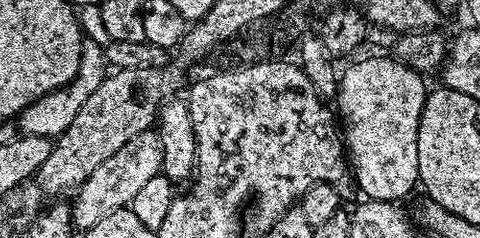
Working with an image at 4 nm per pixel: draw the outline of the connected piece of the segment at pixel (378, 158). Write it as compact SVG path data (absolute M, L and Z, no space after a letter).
M393 56L387 57L370 57L367 61L358 61L346 74L344 72L340 77L340 98L342 97L342 117L346 120L346 129L344 125L344 145L348 150L348 161L352 166L352 177L358 180L360 188L366 192L365 196L372 201L392 201L401 202L401 197L409 191L413 185L419 184L418 180L418 124L422 118L422 108L426 106L426 98L428 96L428 88L421 76L415 73L407 65L395 59Z

